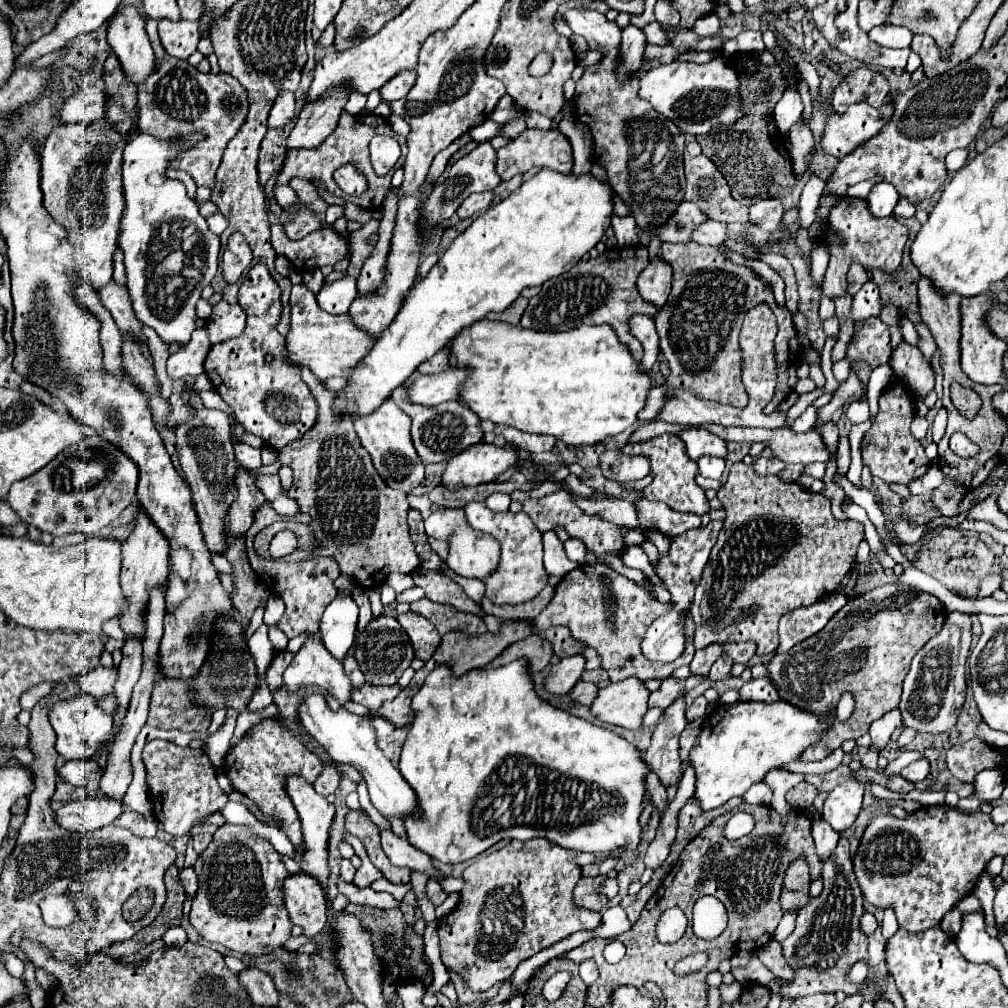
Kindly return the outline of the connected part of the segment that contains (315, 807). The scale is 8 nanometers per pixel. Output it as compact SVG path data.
M298 775L288 777L288 795L300 815L302 821L302 839L304 839L304 853L302 853L302 873L314 877L324 889L328 887L328 877L330 877L330 865L328 865L328 839L330 839L330 827L336 815L336 807L326 801L326 797L320 797L310 783L302 781Z

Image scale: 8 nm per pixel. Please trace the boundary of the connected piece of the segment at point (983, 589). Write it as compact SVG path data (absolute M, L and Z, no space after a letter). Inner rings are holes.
M988 575L986 576L979 587L979 593L977 598L984 598L992 596L996 589L999 589L1001 586L1001 578L997 575Z

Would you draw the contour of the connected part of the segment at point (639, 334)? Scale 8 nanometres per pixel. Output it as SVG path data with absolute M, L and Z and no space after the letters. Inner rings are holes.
M634 315L630 317L628 321L628 327L630 327L630 333L642 343L644 347L644 359L642 359L642 371L644 369L652 369L656 359L658 359L658 353L660 353L660 347L658 347L658 333L654 329L654 319L648 317L648 315Z

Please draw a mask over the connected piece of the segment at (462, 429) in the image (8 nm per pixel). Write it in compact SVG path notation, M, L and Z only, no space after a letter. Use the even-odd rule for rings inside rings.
M410 381L402 389L398 389L398 393L394 393L392 399L396 405L400 405L412 417L412 441L414 441L414 447L424 463L448 461L454 455L462 453L466 447L484 441L484 431L480 427L480 419L466 405L462 405L460 401L446 401L438 407L410 405L406 401L408 385L410 385ZM426 427L428 427L428 433L426 433Z

